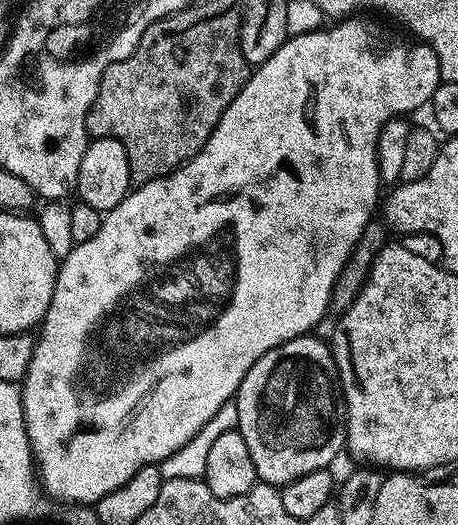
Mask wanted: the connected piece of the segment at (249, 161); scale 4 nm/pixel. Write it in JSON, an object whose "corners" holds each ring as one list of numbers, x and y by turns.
{"corners":[[347,16,330,24,330,27,327,25,325,28,319,28,304,35,287,37,286,43,280,48,276,48,276,52,272,52,272,56,268,56,268,60,264,60,264,64,253,67,252,73,246,79,246,83,240,88,236,100,232,100,232,104,228,104,228,108,224,112,224,116,220,116,212,136,208,136,204,148,200,148,200,152,196,156,189,158,183,166,179,166,177,170,173,170,165,178,157,178,148,184,131,189,126,198,120,200,120,204,116,204,116,208,107,210,102,214,102,223,99,231,96,232,96,236,92,236,90,240,86,240,84,243,74,245,68,252,68,256,61,259,56,284,52,292,52,300,48,304,48,312,40,323,42,335,37,335,34,351,31,354,30,362,26,366,26,377,20,383,22,407,26,417,26,431,30,437,30,449,36,459,36,470,40,475,40,482,44,490,44,485,46,485,47,492,52,497,58,498,54,500,61,500,63,503,84,502,93,504,99,502,101,498,108,496,108,492,116,492,116,488,120,488,120,484,124,484,124,480,132,480,132,476,136,476,136,472,140,472,140,468,161,464,165,458,172,456,180,448,184,448,184,444,188,444,188,440,192,440,192,436,196,436,196,432,200,432,200,428,204,428,204,424,208,424,208,420,212,420,212,416,216,416,216,412,220,412,220,408,224,408,224,404,237,395,244,376,248,376,248,368,252,368,252,364,256,364,256,360,260,360,260,356,264,356,264,352,268,352,293,338,309,335,313,331,310,329,325,314,328,314,332,288,336,284,344,264,348,264,348,256,352,256,352,252,356,248,364,228,375,217,374,209,377,206,379,209,380,206,378,193,384,189,380,168,378,167,380,130,384,128,384,124,388,124,394,118,410,116,413,110,418,110,421,106,423,109,429,103,432,92,436,92,438,83,442,81,440,60,436,56,436,52,432,52,432,48,427,46,425,42,421,40,410,40,414,42,385,42,364,19,358,17,362,16]]}

